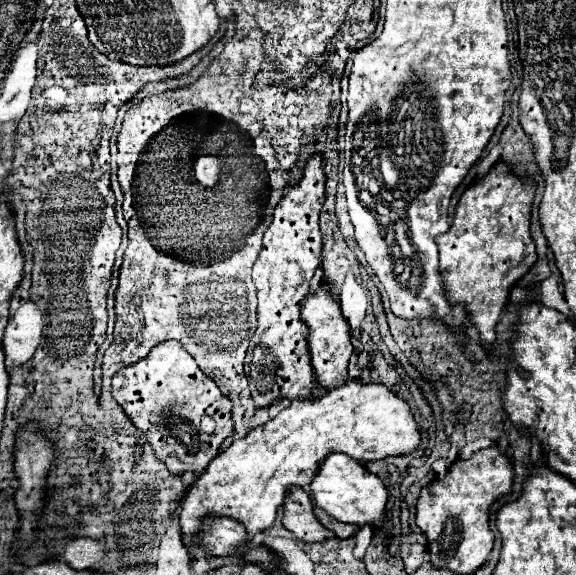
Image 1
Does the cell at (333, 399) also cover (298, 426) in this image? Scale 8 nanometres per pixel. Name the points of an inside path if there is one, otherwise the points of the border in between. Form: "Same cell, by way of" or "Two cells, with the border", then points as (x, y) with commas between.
Same cell, by way of (297, 424)

